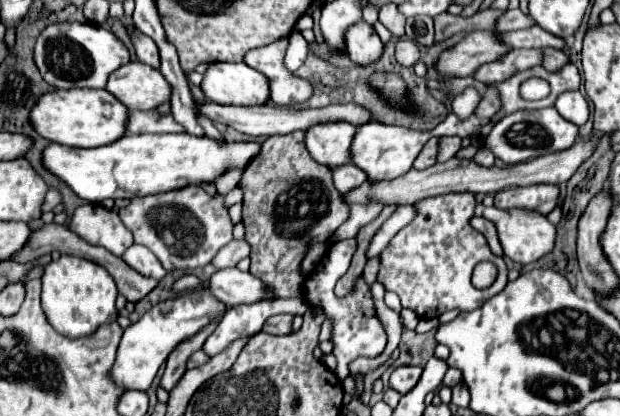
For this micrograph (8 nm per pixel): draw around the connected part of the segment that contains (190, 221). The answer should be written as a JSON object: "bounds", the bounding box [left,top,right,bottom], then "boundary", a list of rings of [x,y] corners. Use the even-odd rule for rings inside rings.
{"bounds":[119,185,233,271],"boundary":[[[193,185],[189,189],[173,189],[173,193],[157,193],[153,197],[135,197],[127,207],[119,209],[119,217],[133,233],[135,243],[149,247],[167,271],[205,267],[213,261],[217,251],[233,239],[233,223],[229,219],[229,207],[225,205],[225,197],[219,193],[209,195],[199,185]]]}

